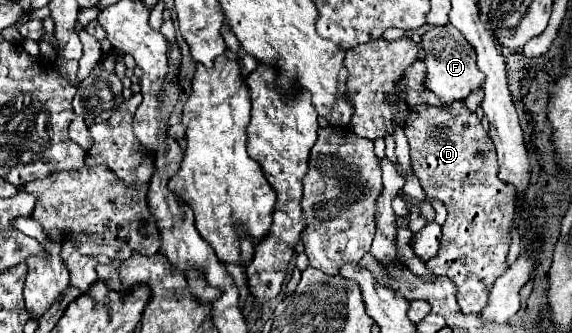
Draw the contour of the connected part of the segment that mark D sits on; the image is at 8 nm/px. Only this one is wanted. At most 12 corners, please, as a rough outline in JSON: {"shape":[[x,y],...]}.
{"shape":[[464,102],[412,106],[414,174],[448,210],[434,276],[480,314],[516,190]]}

